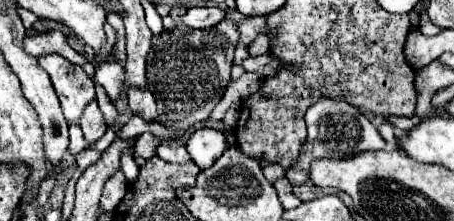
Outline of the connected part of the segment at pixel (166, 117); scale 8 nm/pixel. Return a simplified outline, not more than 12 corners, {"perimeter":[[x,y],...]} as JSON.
{"perimeter":[[237,23],[153,35],[155,121],[207,119],[231,81]]}

